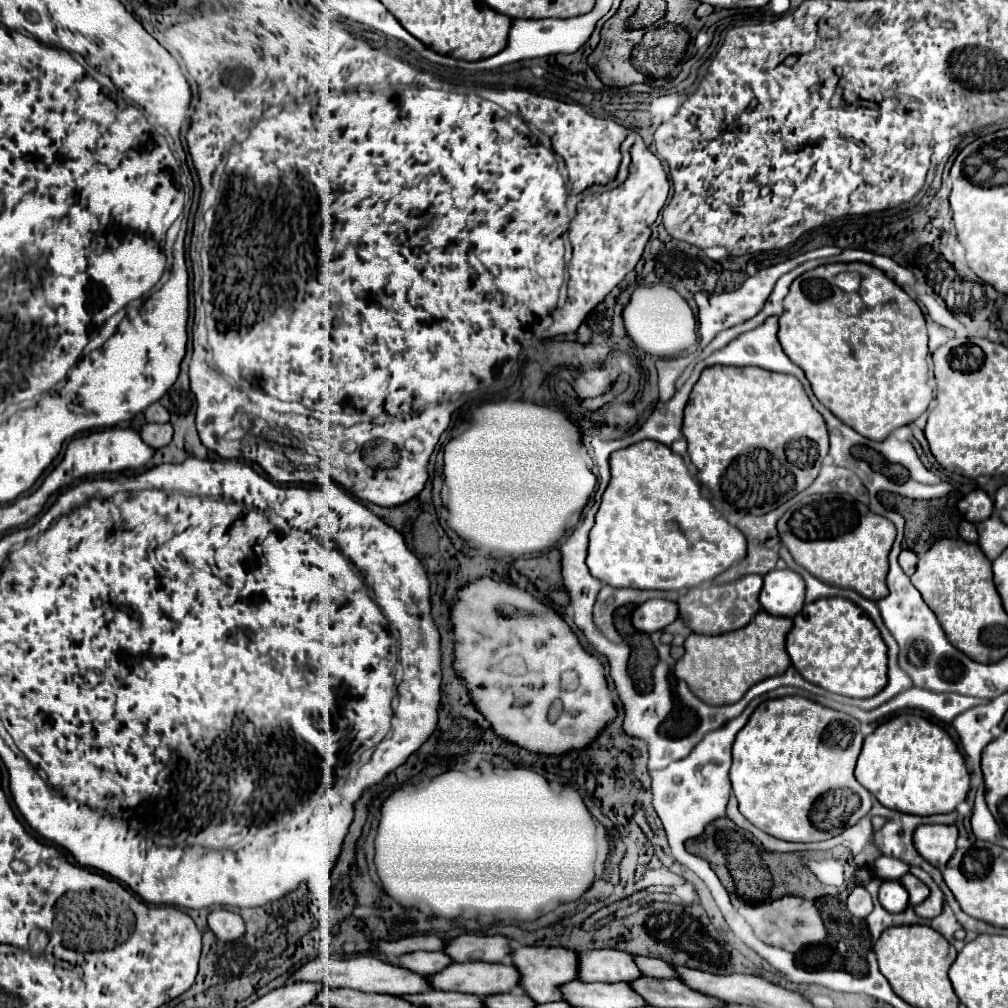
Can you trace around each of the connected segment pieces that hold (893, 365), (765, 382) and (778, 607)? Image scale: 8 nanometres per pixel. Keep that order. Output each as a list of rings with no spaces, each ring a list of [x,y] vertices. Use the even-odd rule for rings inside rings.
[[[824,264],[798,276],[784,298],[778,340],[788,358],[804,370],[816,398],[844,424],[872,440],[884,440],[898,426],[914,422],[934,396],[928,386],[926,318],[894,280],[870,264]]]
[[[710,366],[690,392],[684,410],[684,428],[688,454],[698,468],[698,480],[708,486],[714,506],[722,512],[766,514],[806,490],[818,476],[822,460],[828,454],[828,432],[824,418],[814,410],[798,378],[762,368]]]
[[[772,570],[764,576],[760,604],[768,614],[794,618],[804,606],[804,580],[798,572]]]

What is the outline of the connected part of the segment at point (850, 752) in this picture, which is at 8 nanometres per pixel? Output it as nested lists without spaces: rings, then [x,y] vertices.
[[[784,696],[762,702],[750,716],[748,724],[738,732],[732,750],[734,762],[730,768],[730,780],[742,816],[762,832],[786,842],[820,842],[854,826],[854,816],[860,808],[860,798],[862,814],[870,810],[872,802],[872,794],[854,778],[862,740],[864,736],[860,732],[860,722],[856,722],[852,716],[826,708],[802,696]]]

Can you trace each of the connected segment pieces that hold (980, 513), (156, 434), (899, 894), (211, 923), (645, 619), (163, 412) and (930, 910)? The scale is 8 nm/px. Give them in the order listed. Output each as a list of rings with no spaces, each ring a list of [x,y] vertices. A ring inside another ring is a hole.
[[[972,490],[970,494],[966,494],[960,502],[958,502],[958,512],[962,514],[962,518],[966,518],[972,524],[978,524],[982,520],[986,520],[994,508],[992,508],[992,500],[984,490]]]
[[[146,424],[140,434],[142,434],[142,440],[148,446],[158,450],[158,448],[166,446],[172,440],[174,430],[172,430],[172,424]]]
[[[884,880],[880,886],[878,900],[882,908],[890,914],[900,914],[908,908],[908,892],[902,888],[898,880]]]
[[[214,908],[208,914],[208,928],[216,934],[218,940],[232,942],[244,934],[244,920],[240,914],[226,910],[226,908]]]
[[[648,600],[634,610],[632,624],[640,632],[658,632],[678,618],[678,604],[670,600]]]
[[[158,402],[152,404],[152,406],[148,406],[144,414],[146,414],[146,420],[148,420],[148,422],[168,422],[168,420],[170,420],[168,410],[166,410],[164,406],[160,406]]]
[[[910,866],[910,873],[920,879],[923,883],[925,883],[930,889],[930,895],[922,904],[918,904],[918,906],[914,906],[914,912],[920,916],[920,918],[934,918],[934,916],[938,916],[940,912],[942,912],[942,902],[944,902],[944,894],[936,885],[931,877],[927,873],[924,872],[918,866]]]

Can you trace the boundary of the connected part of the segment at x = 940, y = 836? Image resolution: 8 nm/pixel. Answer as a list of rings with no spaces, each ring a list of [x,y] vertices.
[[[924,824],[914,832],[916,850],[938,870],[942,870],[948,864],[948,860],[954,856],[956,838],[958,838],[956,826]]]

